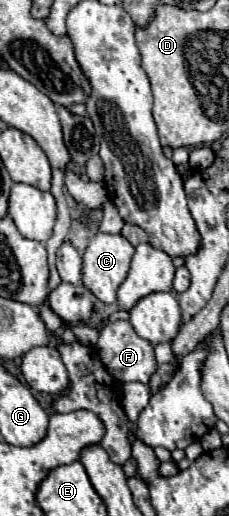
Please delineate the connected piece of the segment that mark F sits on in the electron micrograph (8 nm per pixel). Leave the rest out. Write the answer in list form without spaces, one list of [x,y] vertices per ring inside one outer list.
[[[116,320],[116,322],[106,322],[100,328],[100,338],[96,344],[100,360],[106,364],[106,370],[116,378],[124,382],[148,382],[150,376],[156,372],[156,356],[154,356],[154,346],[140,338],[132,324],[128,320]]]

